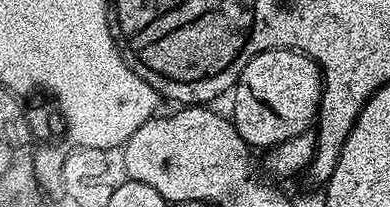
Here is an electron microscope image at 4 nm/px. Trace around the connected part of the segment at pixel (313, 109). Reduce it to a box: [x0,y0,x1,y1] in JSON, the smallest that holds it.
[230,48,322,150]

